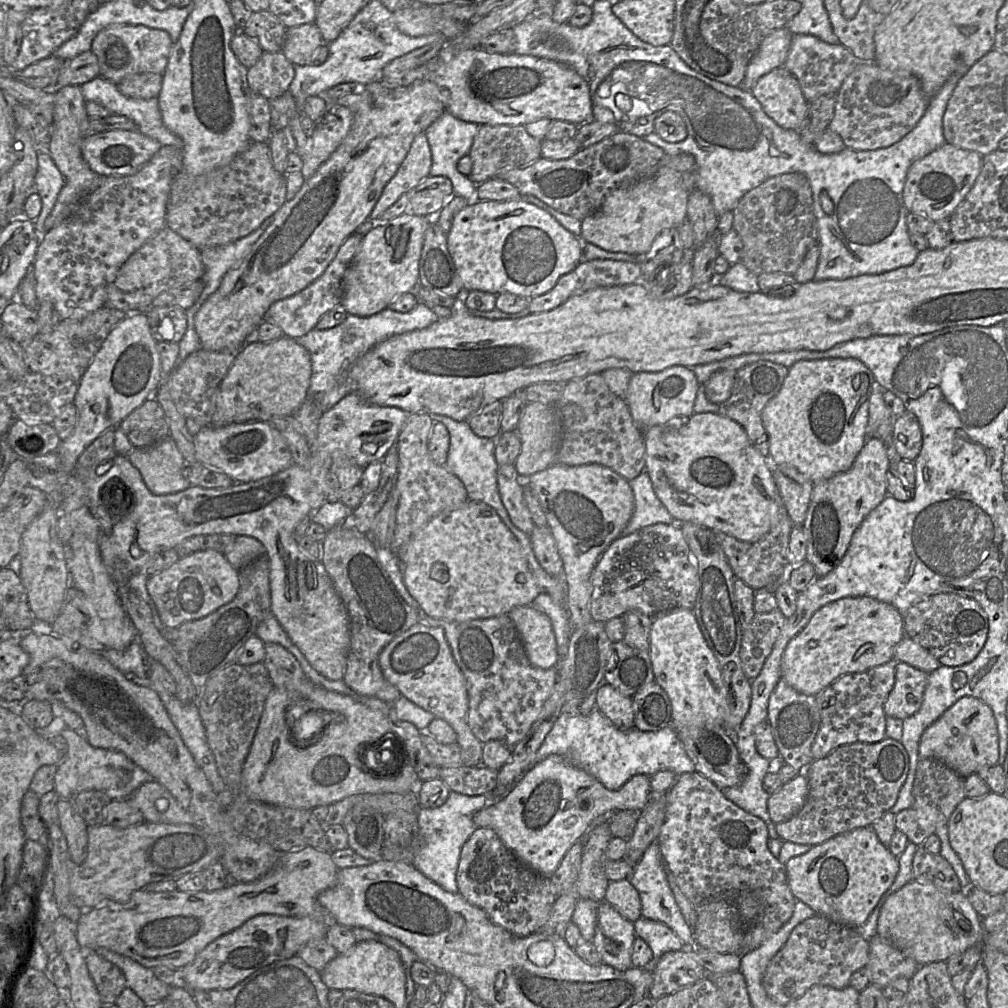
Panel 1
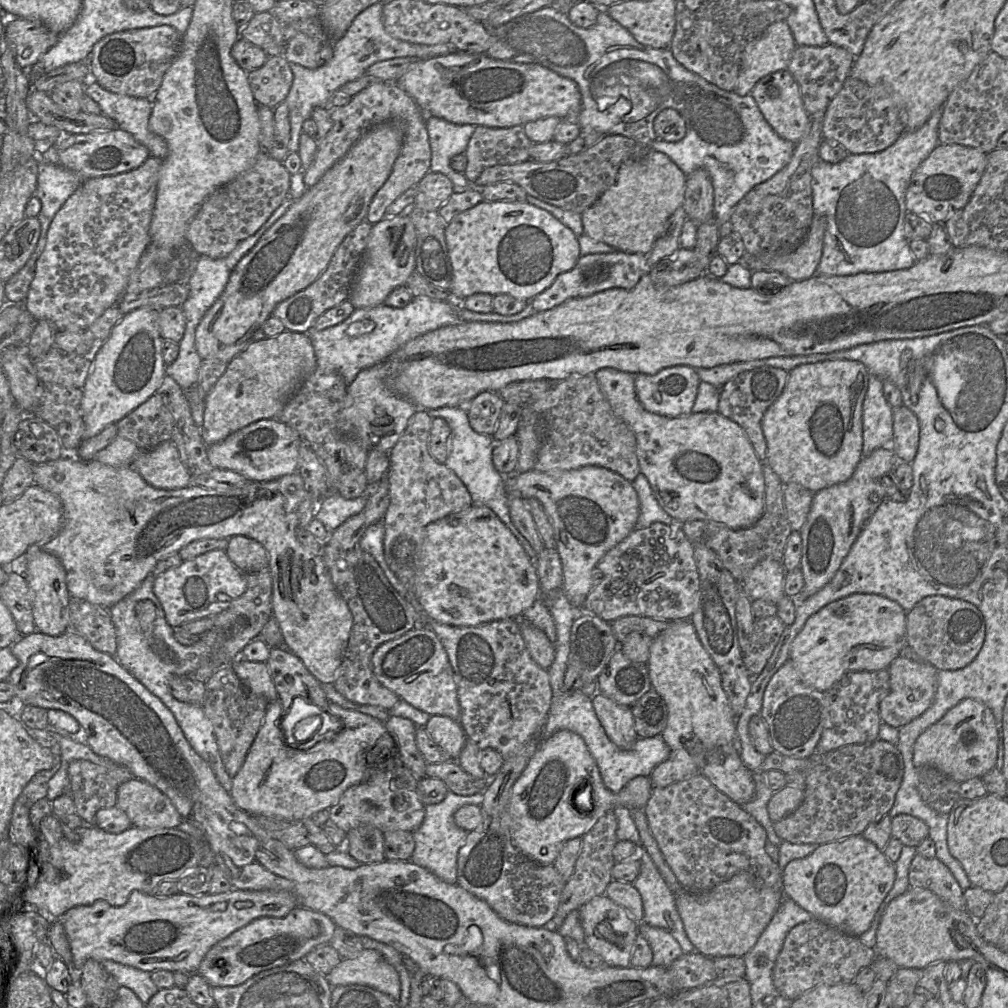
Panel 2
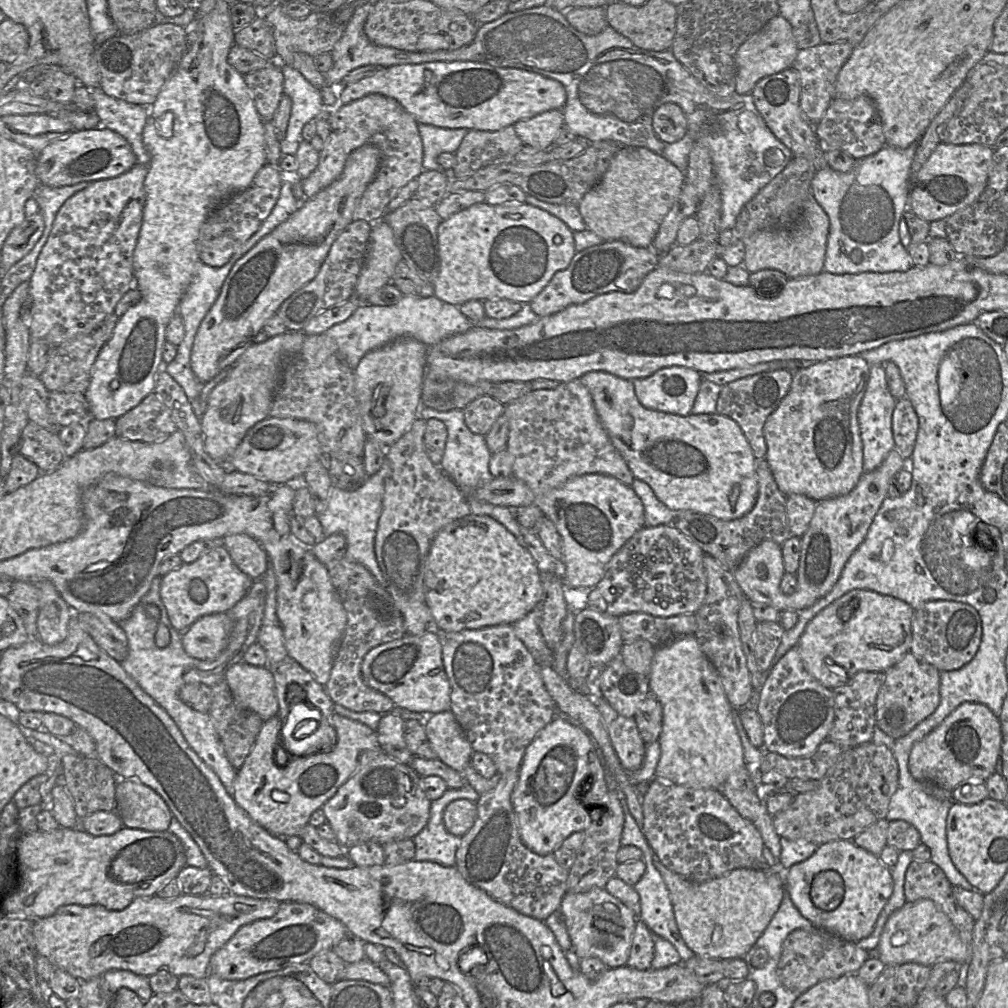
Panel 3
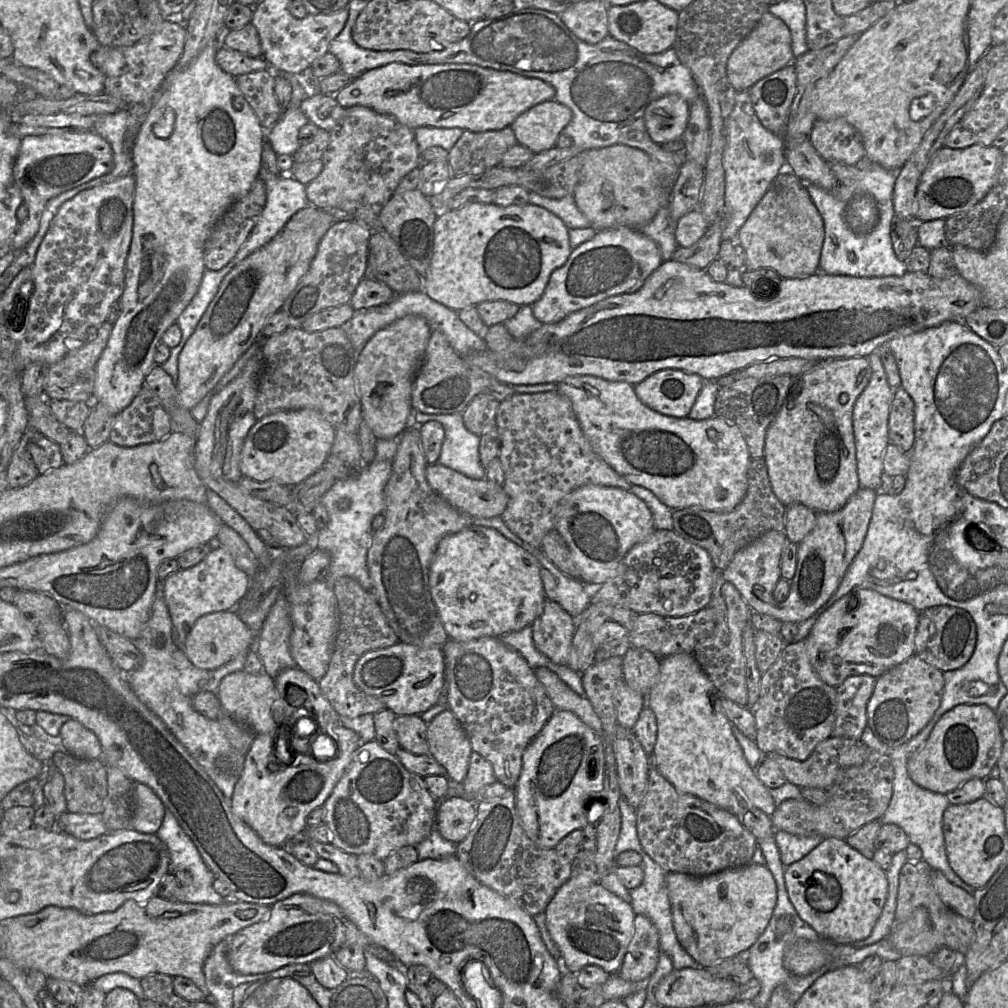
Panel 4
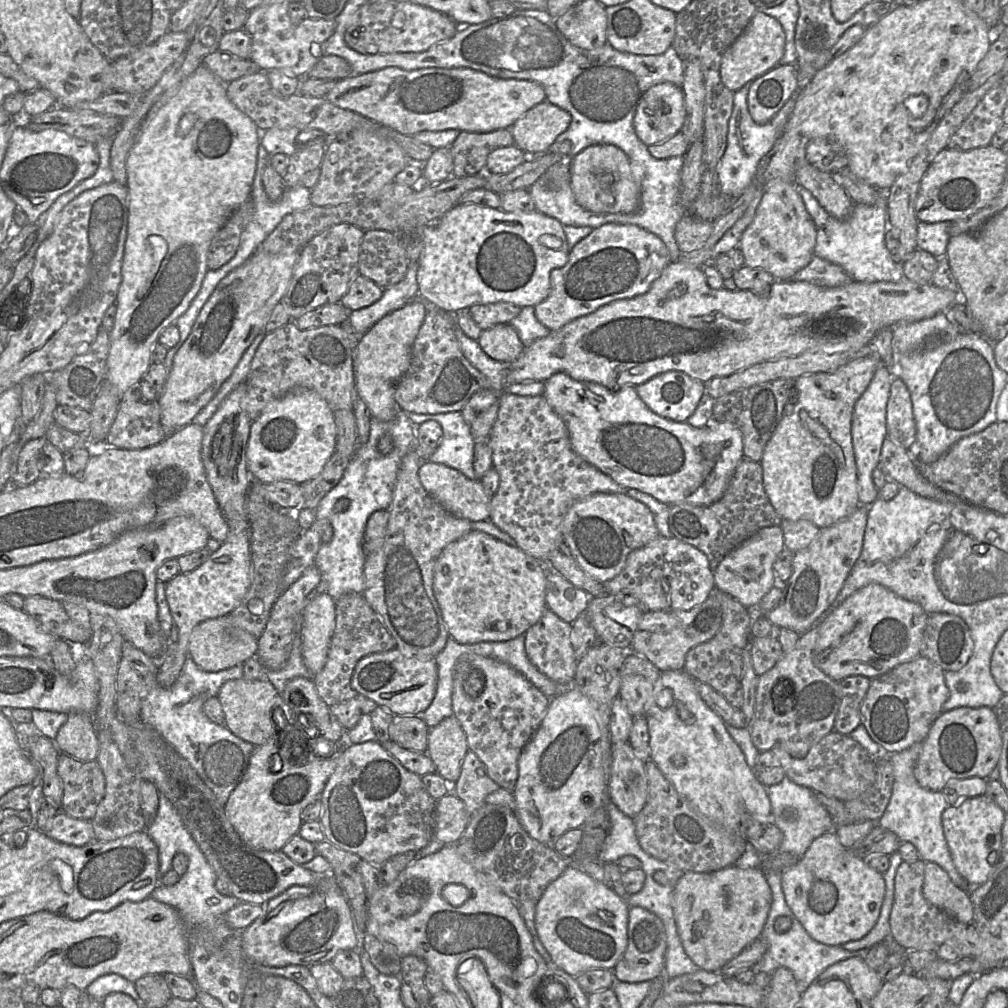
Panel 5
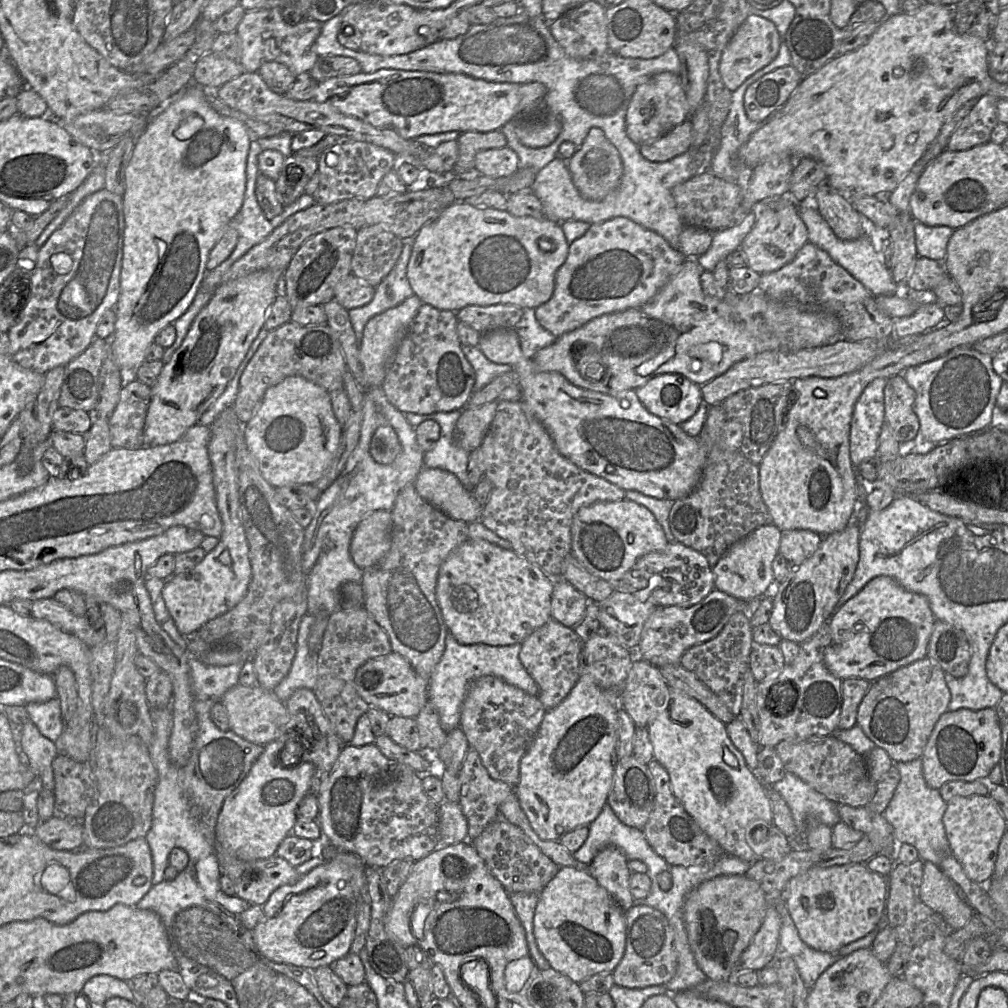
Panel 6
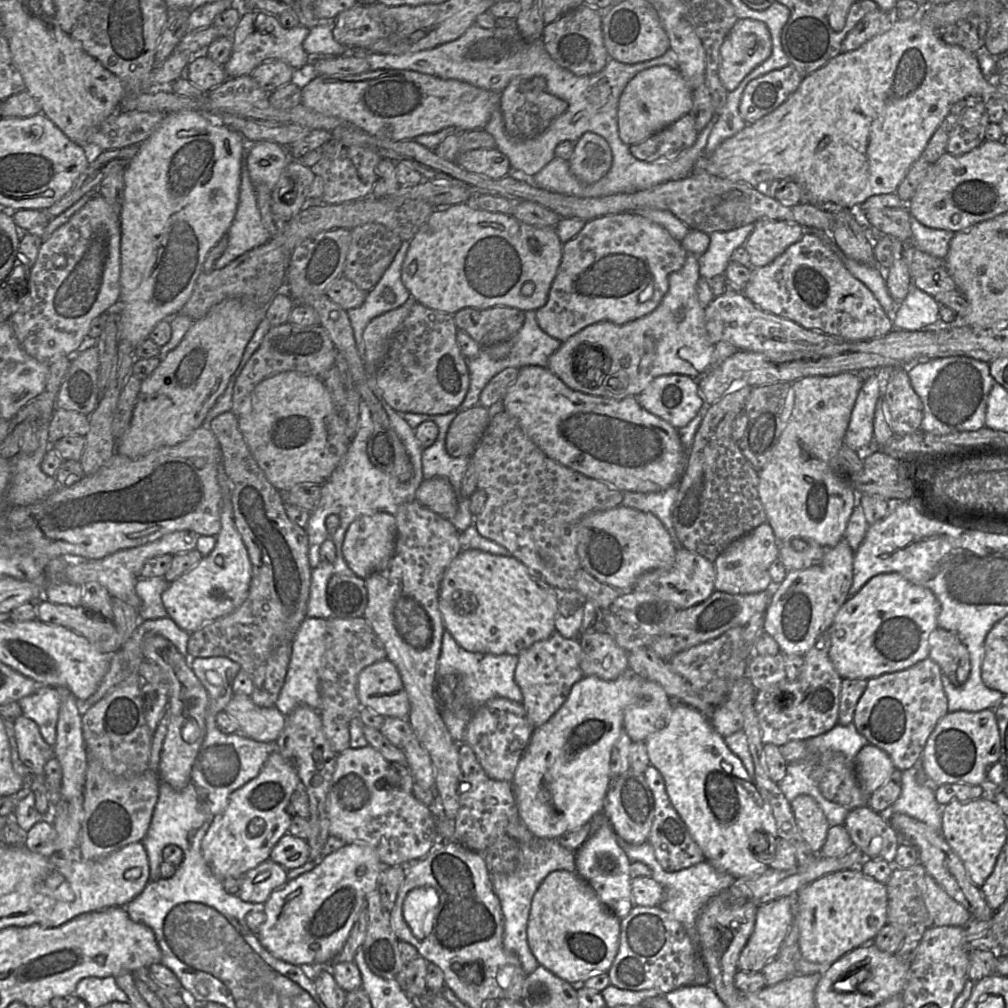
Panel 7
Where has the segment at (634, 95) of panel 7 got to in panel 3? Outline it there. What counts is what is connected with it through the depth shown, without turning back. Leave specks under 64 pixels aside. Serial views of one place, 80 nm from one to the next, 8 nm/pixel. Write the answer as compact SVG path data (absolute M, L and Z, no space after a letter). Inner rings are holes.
M665 103L653 114L652 126L656 136L665 144L679 141L687 132L687 119L675 103Z

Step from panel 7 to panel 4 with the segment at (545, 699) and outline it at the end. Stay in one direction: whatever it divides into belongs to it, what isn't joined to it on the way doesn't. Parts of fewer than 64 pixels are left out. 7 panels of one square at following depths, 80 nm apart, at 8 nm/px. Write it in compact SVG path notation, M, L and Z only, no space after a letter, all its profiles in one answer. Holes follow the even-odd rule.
M546 599L532 624L536 649L557 665L567 665L577 620L558 603Z

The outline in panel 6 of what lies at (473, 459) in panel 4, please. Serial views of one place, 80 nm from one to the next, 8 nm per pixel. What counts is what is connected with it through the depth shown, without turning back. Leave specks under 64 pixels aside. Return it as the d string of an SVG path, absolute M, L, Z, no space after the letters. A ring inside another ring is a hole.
M461 410L427 415L407 413L405 417L414 428L427 420L433 420L440 426L437 443L423 455L423 468L438 468L451 472L465 488L473 490L474 487L470 484L467 473L470 453L454 441L454 430L460 415Z

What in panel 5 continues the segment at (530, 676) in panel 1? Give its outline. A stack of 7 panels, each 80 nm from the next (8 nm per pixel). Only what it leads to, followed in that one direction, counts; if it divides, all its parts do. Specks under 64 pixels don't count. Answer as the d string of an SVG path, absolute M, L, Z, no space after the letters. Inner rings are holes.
M476 654L462 655L453 671L453 715L463 729L469 750L473 751L486 767L487 775L501 788L513 792L518 779L518 759L539 728L550 699L522 674L505 663Z

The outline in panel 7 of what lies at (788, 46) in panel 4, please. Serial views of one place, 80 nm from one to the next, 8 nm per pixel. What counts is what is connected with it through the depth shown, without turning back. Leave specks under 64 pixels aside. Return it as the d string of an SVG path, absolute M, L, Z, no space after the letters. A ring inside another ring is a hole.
M740 19L726 36L719 55L719 78L727 92L734 91L742 80L772 53L772 39L766 24L752 19Z

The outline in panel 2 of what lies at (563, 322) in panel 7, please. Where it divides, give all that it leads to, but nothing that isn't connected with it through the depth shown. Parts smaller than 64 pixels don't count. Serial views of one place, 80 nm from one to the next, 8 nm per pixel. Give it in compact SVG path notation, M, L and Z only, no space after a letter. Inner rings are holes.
M614 251L580 256L570 271L559 274L550 287L527 303L530 303L535 313L540 313L551 310L569 299L588 297L607 289L630 290L650 269L646 256L642 254Z

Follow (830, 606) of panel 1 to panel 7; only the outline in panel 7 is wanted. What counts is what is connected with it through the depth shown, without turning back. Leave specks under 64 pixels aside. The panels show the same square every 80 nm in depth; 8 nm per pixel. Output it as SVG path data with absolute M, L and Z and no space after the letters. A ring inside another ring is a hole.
M899 573L872 577L855 595L846 599L829 627L831 645L828 656L841 678L869 680L907 669L929 656L929 637L938 627L940 604L926 587L914 584Z

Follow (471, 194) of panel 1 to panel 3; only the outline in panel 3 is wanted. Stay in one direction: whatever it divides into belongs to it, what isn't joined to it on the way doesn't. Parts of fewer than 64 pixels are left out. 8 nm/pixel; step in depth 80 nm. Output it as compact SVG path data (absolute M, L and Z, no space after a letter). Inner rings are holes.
M418 123L418 130L423 144L423 168L435 171L444 171L437 157L444 152L455 153L470 131L466 128L441 128L422 123Z

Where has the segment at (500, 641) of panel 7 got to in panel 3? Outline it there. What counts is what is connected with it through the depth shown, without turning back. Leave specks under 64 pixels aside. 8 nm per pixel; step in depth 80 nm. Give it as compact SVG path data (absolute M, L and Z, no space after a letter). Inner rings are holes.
M471 514L458 519L441 529L434 537L428 556L425 562L424 570L424 588L425 600L437 624L437 627L447 632L460 632L462 630L478 630L485 627L510 624L513 625L522 619L529 612L534 610L542 594L542 585L540 582L540 573L536 563L528 550L521 547L515 536L510 533L501 523L487 515Z

